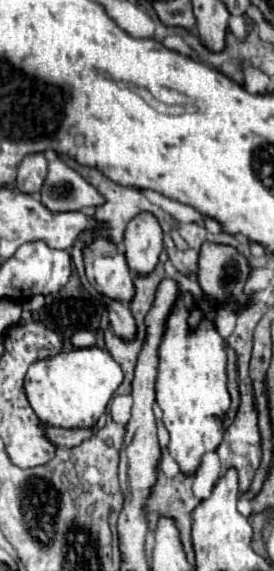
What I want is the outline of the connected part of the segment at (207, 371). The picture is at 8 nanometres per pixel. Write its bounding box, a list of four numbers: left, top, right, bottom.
[156,293,230,475]

